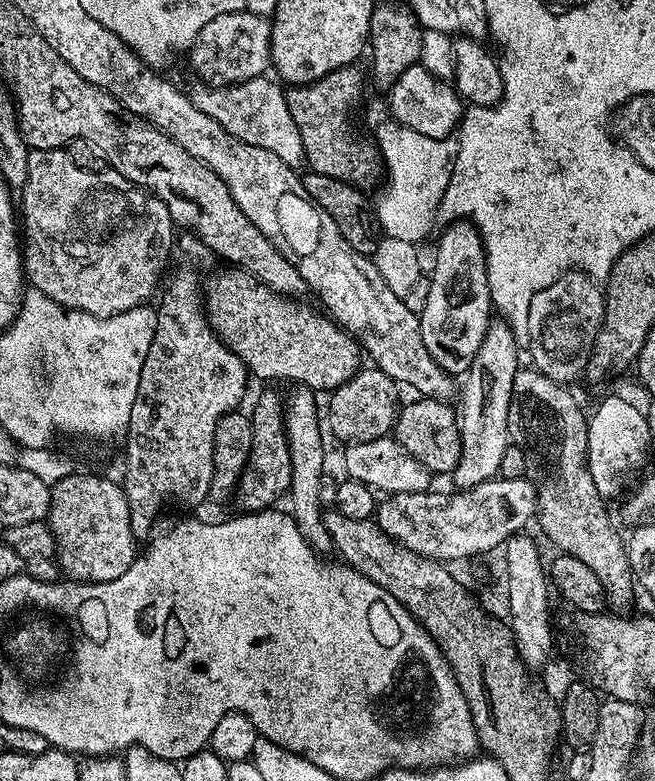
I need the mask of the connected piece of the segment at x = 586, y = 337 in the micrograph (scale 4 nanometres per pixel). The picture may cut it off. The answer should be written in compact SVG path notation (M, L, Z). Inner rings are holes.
M571 271L559 276L546 290L537 294L536 300L530 302L528 311L528 348L532 351L531 367L540 372L546 378L550 378L555 384L561 386L571 385L571 380L576 380L580 375L585 375L590 364L590 352L596 336L604 326L604 301L605 293L601 285L584 272Z

